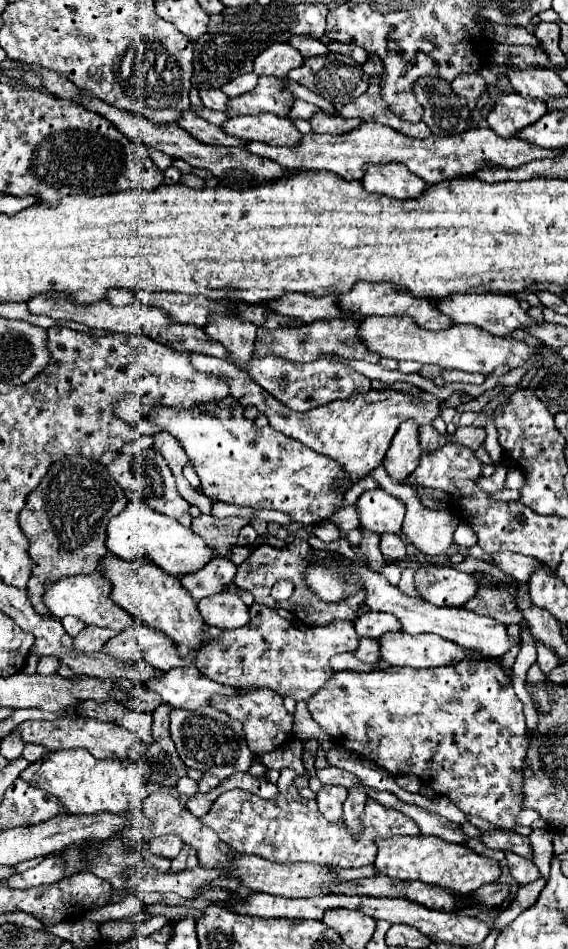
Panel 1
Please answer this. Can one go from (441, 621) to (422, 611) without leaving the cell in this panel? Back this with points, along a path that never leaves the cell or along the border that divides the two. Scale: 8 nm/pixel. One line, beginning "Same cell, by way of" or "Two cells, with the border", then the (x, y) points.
Same cell, by way of (434, 614)

